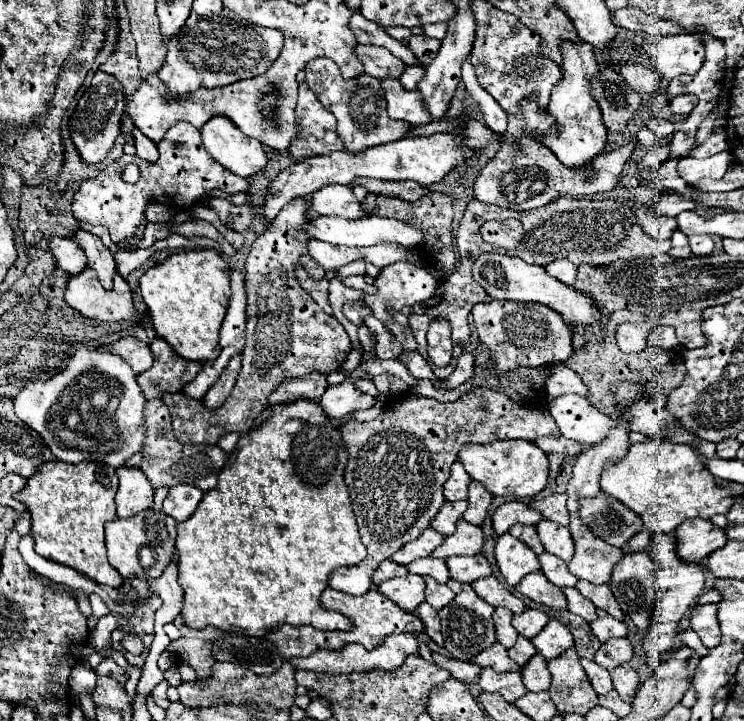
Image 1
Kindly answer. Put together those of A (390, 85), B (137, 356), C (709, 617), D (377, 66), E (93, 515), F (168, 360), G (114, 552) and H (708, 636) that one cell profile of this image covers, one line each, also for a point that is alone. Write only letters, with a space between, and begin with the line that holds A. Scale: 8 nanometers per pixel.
A
B
C H
D
E
F
G

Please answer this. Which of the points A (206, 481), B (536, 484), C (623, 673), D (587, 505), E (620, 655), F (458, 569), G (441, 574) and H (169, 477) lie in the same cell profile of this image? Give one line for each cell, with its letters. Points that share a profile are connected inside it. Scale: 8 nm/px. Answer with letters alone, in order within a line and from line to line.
A H
B
C
D
E
F
G

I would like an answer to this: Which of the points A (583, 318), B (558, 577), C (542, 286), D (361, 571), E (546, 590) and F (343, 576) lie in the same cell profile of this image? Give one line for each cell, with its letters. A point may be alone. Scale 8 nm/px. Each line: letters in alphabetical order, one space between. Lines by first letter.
A C
B
D F
E

